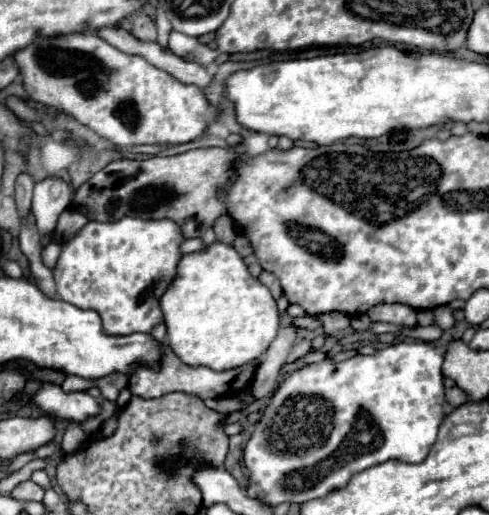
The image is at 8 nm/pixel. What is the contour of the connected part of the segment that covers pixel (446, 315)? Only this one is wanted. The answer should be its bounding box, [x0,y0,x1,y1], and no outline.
[433,305,455,329]

